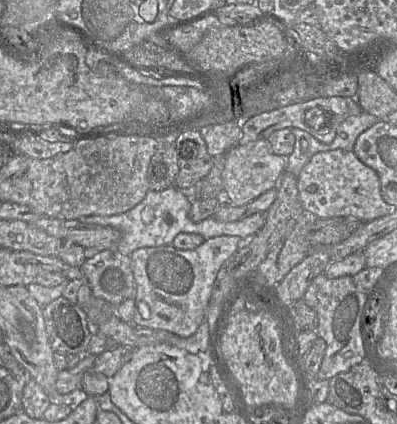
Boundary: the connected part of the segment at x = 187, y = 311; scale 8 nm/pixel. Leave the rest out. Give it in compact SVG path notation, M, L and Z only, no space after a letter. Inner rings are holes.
M223 235L207 239L193 250L180 250L173 245L165 245L133 251L130 259L136 284L136 306L131 323L136 327L163 330L183 338L192 336L206 320L213 285L220 268L243 243L240 237ZM141 301L150 307L149 319L141 317Z

